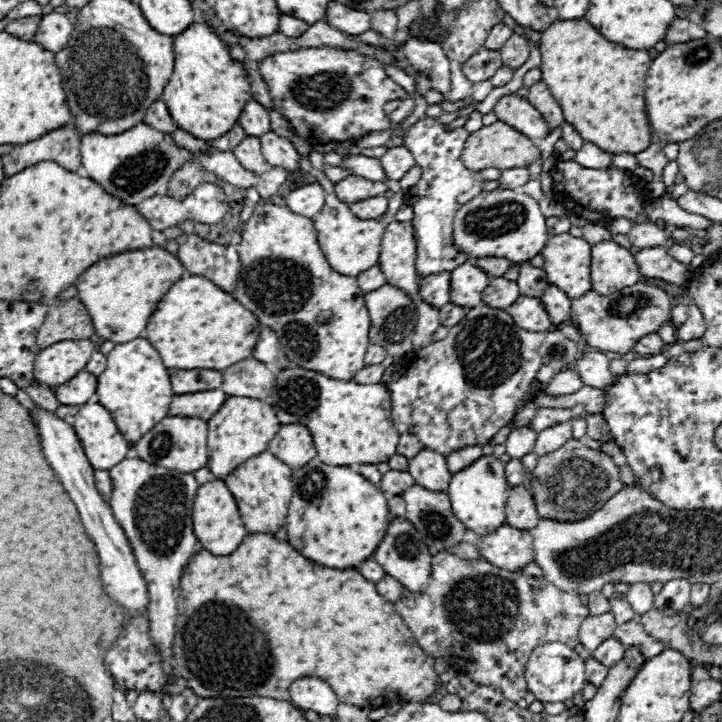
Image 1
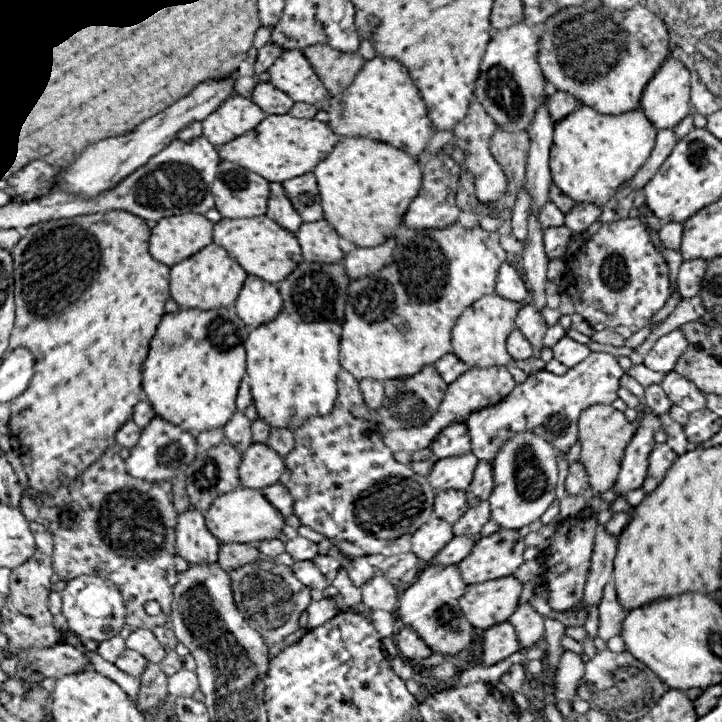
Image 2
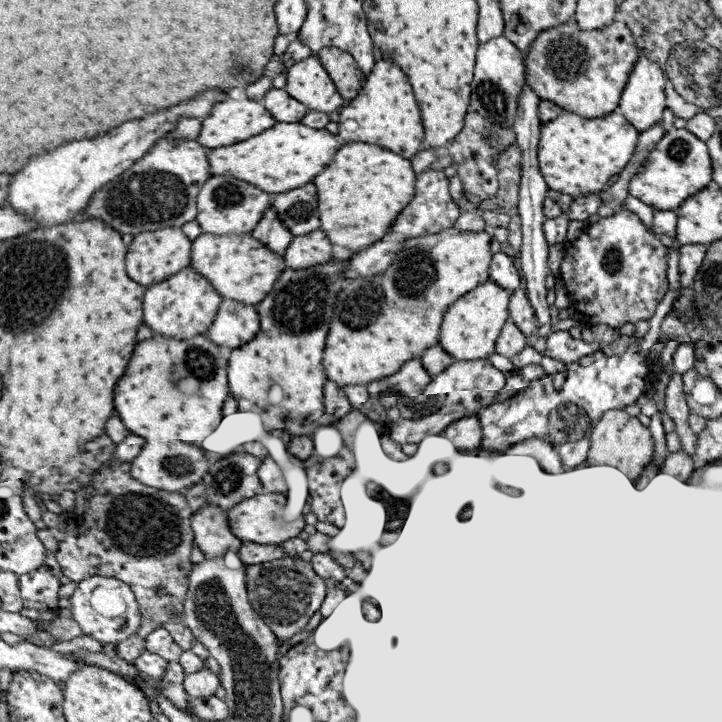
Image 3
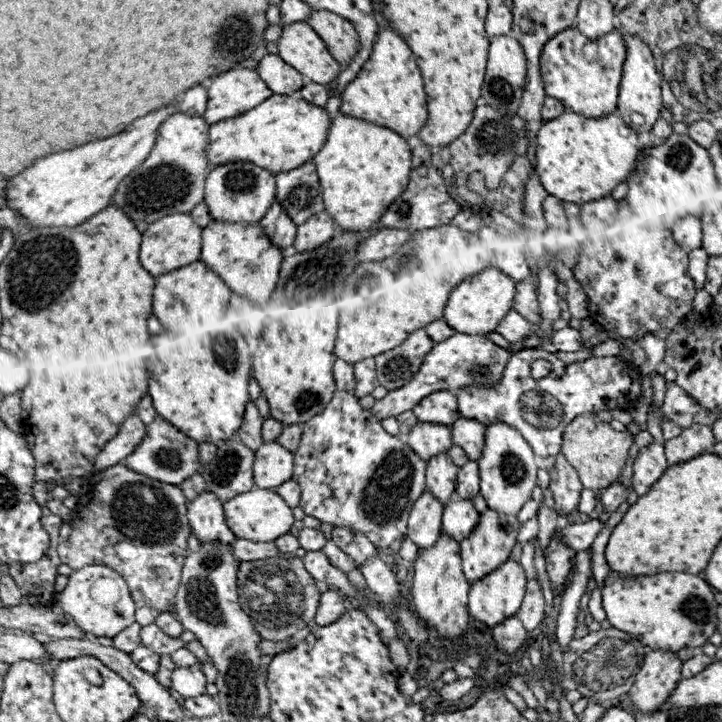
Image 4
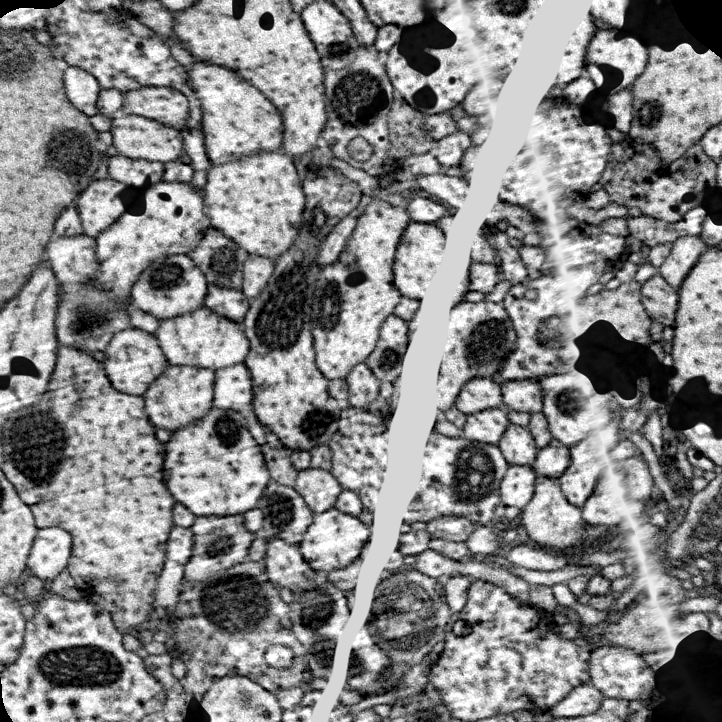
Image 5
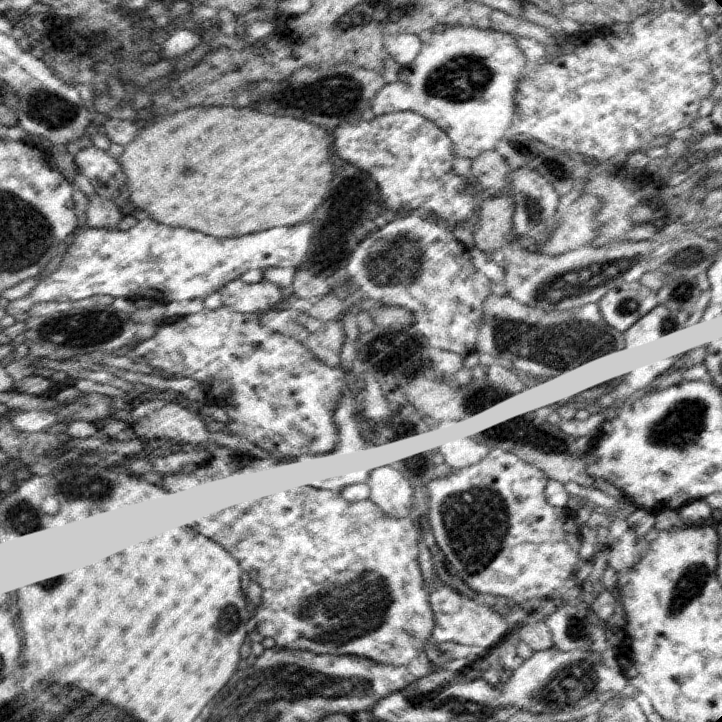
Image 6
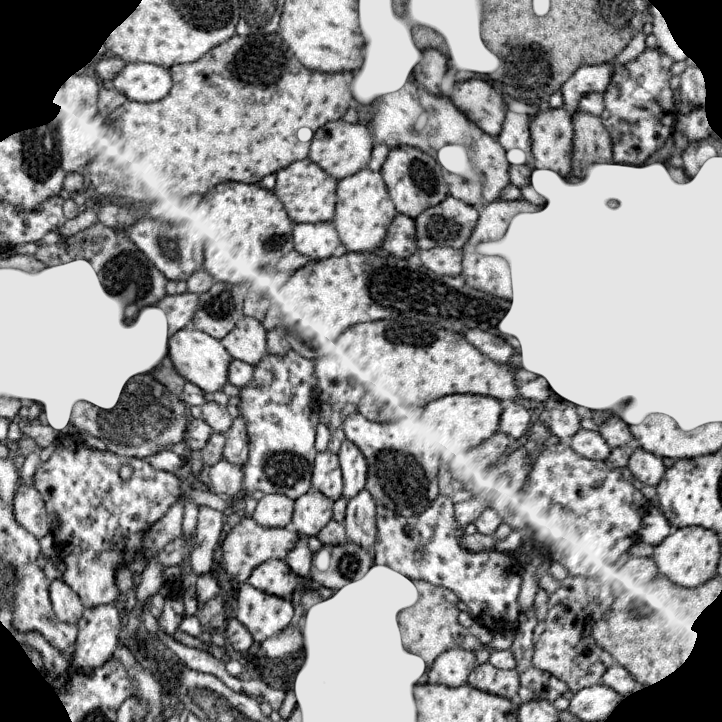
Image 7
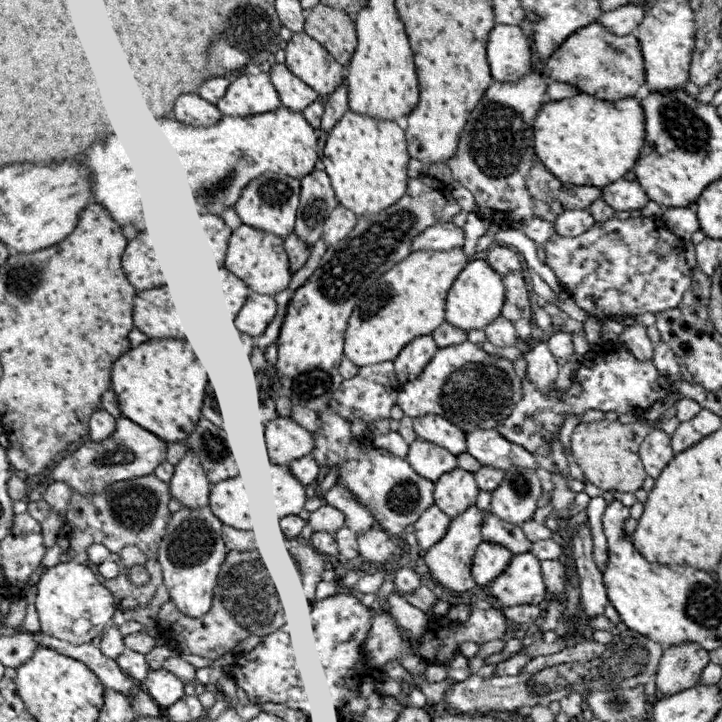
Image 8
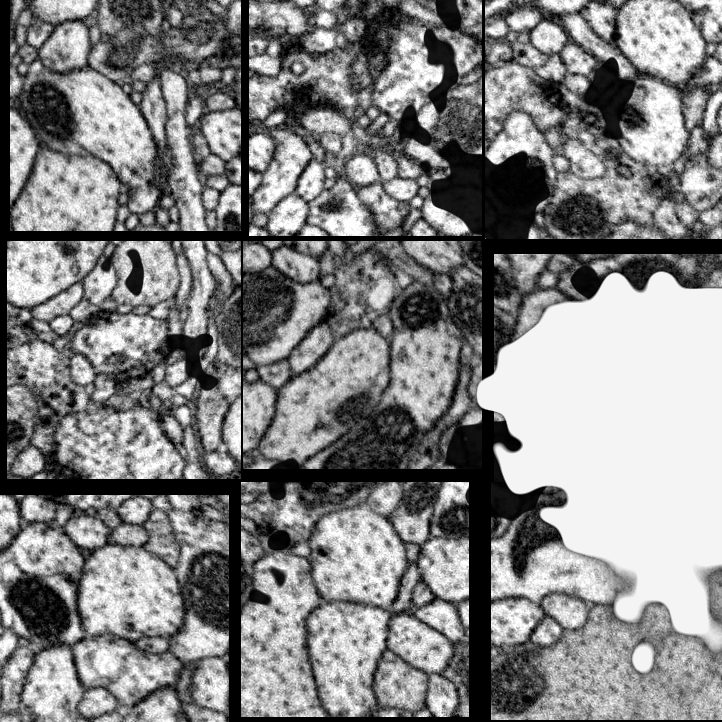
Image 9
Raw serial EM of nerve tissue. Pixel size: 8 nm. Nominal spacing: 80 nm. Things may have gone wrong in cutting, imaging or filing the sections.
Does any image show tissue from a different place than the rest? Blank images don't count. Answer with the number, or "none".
6

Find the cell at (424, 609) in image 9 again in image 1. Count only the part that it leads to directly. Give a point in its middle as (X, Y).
(76, 391)

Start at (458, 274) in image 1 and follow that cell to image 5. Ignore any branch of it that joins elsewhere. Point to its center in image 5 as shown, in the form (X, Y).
(489, 426)

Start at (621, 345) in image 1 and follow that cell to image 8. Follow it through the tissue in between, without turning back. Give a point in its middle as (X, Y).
(451, 562)

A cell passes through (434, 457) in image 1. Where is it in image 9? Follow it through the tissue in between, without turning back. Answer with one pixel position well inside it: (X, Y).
(434, 249)

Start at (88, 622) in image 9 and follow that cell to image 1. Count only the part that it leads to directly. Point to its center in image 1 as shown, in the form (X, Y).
(208, 88)

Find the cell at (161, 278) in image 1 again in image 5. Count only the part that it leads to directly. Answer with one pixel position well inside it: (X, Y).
(241, 122)

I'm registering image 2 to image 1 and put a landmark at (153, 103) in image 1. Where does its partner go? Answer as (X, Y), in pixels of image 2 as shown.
(573, 102)

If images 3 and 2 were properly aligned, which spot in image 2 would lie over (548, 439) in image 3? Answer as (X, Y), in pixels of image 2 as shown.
(537, 441)

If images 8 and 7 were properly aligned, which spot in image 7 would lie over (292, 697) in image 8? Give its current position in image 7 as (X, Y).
(71, 505)

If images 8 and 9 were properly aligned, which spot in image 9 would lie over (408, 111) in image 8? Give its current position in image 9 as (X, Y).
(310, 605)

